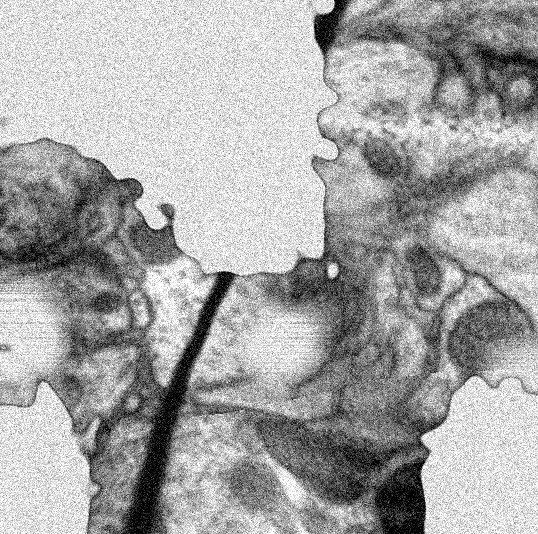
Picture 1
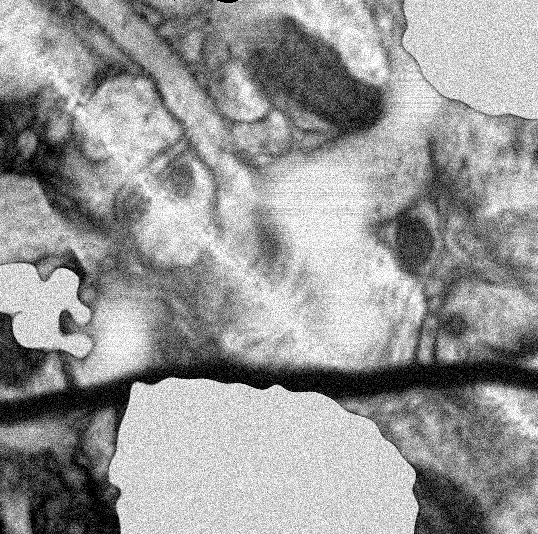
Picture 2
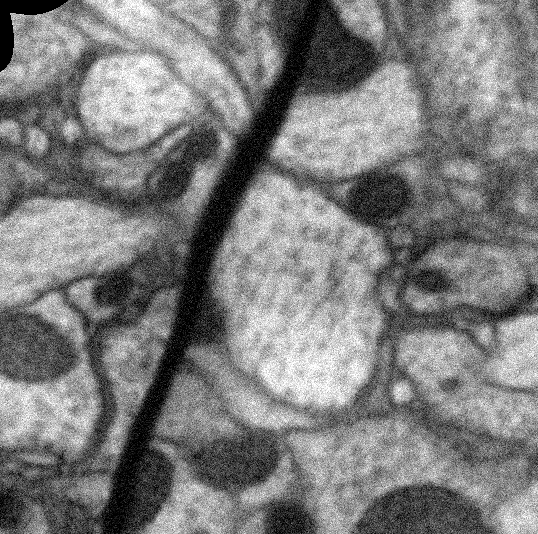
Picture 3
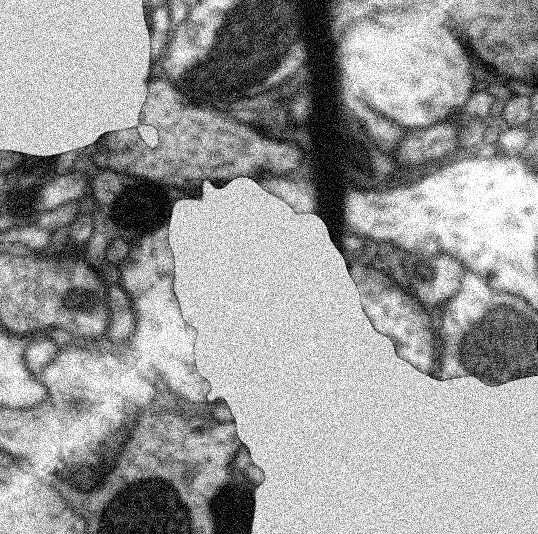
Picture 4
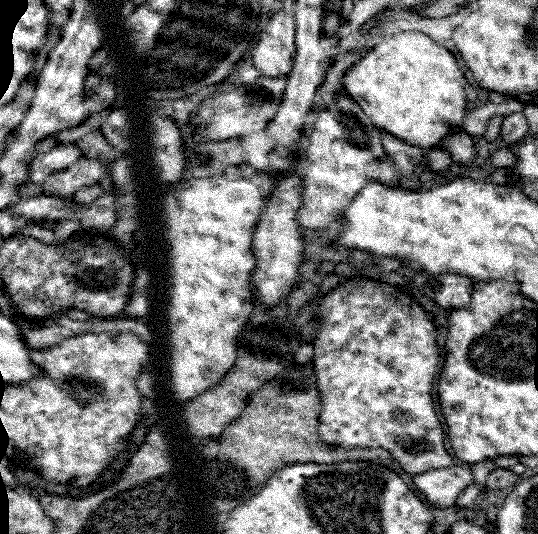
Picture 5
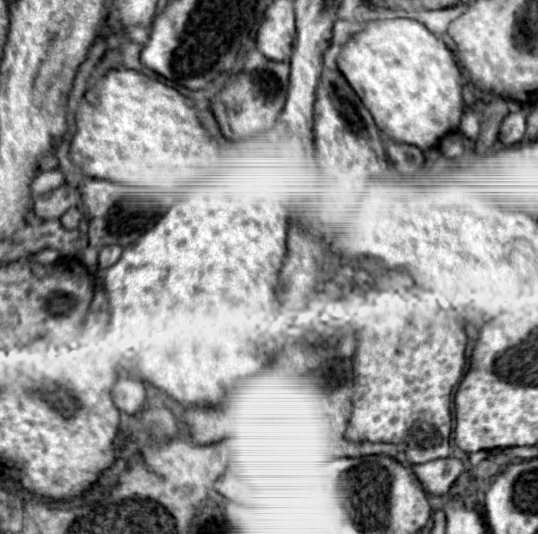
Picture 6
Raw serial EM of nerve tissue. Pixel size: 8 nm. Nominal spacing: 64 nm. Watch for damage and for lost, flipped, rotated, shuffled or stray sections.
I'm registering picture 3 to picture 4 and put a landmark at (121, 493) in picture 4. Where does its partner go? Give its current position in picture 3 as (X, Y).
(450, 493)

